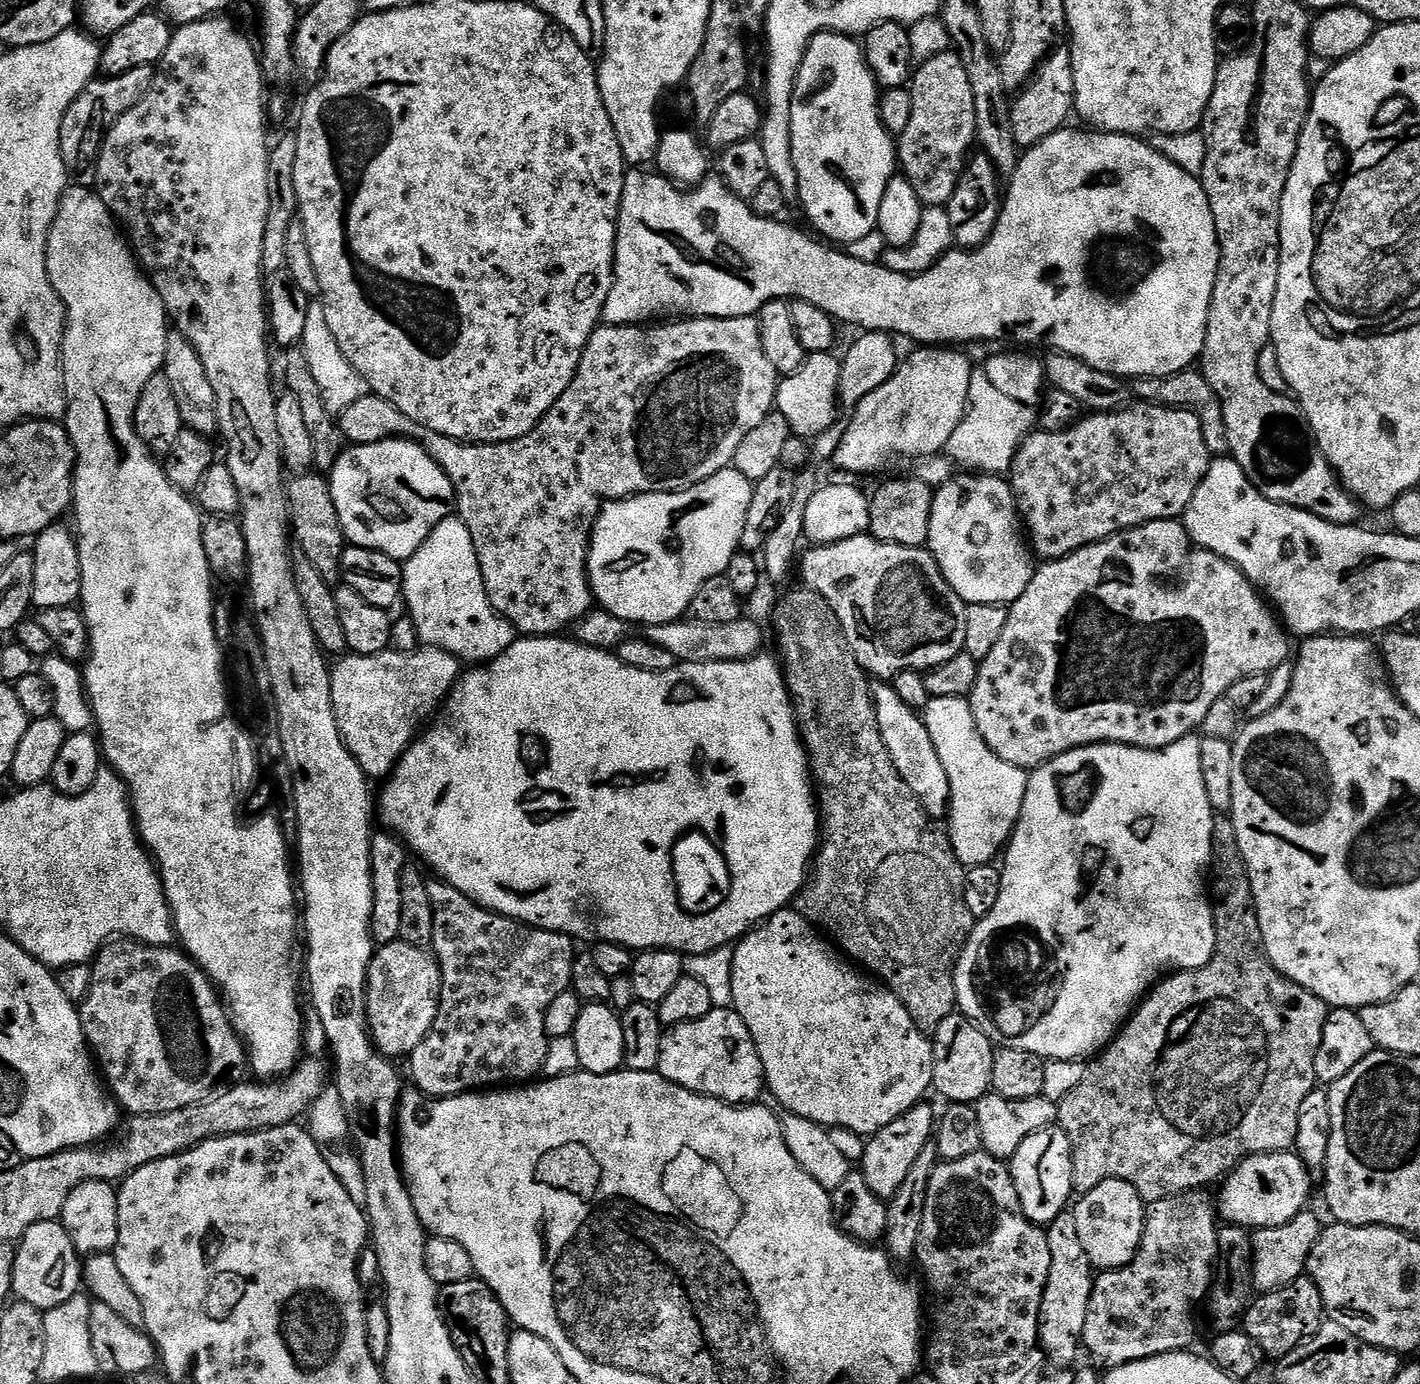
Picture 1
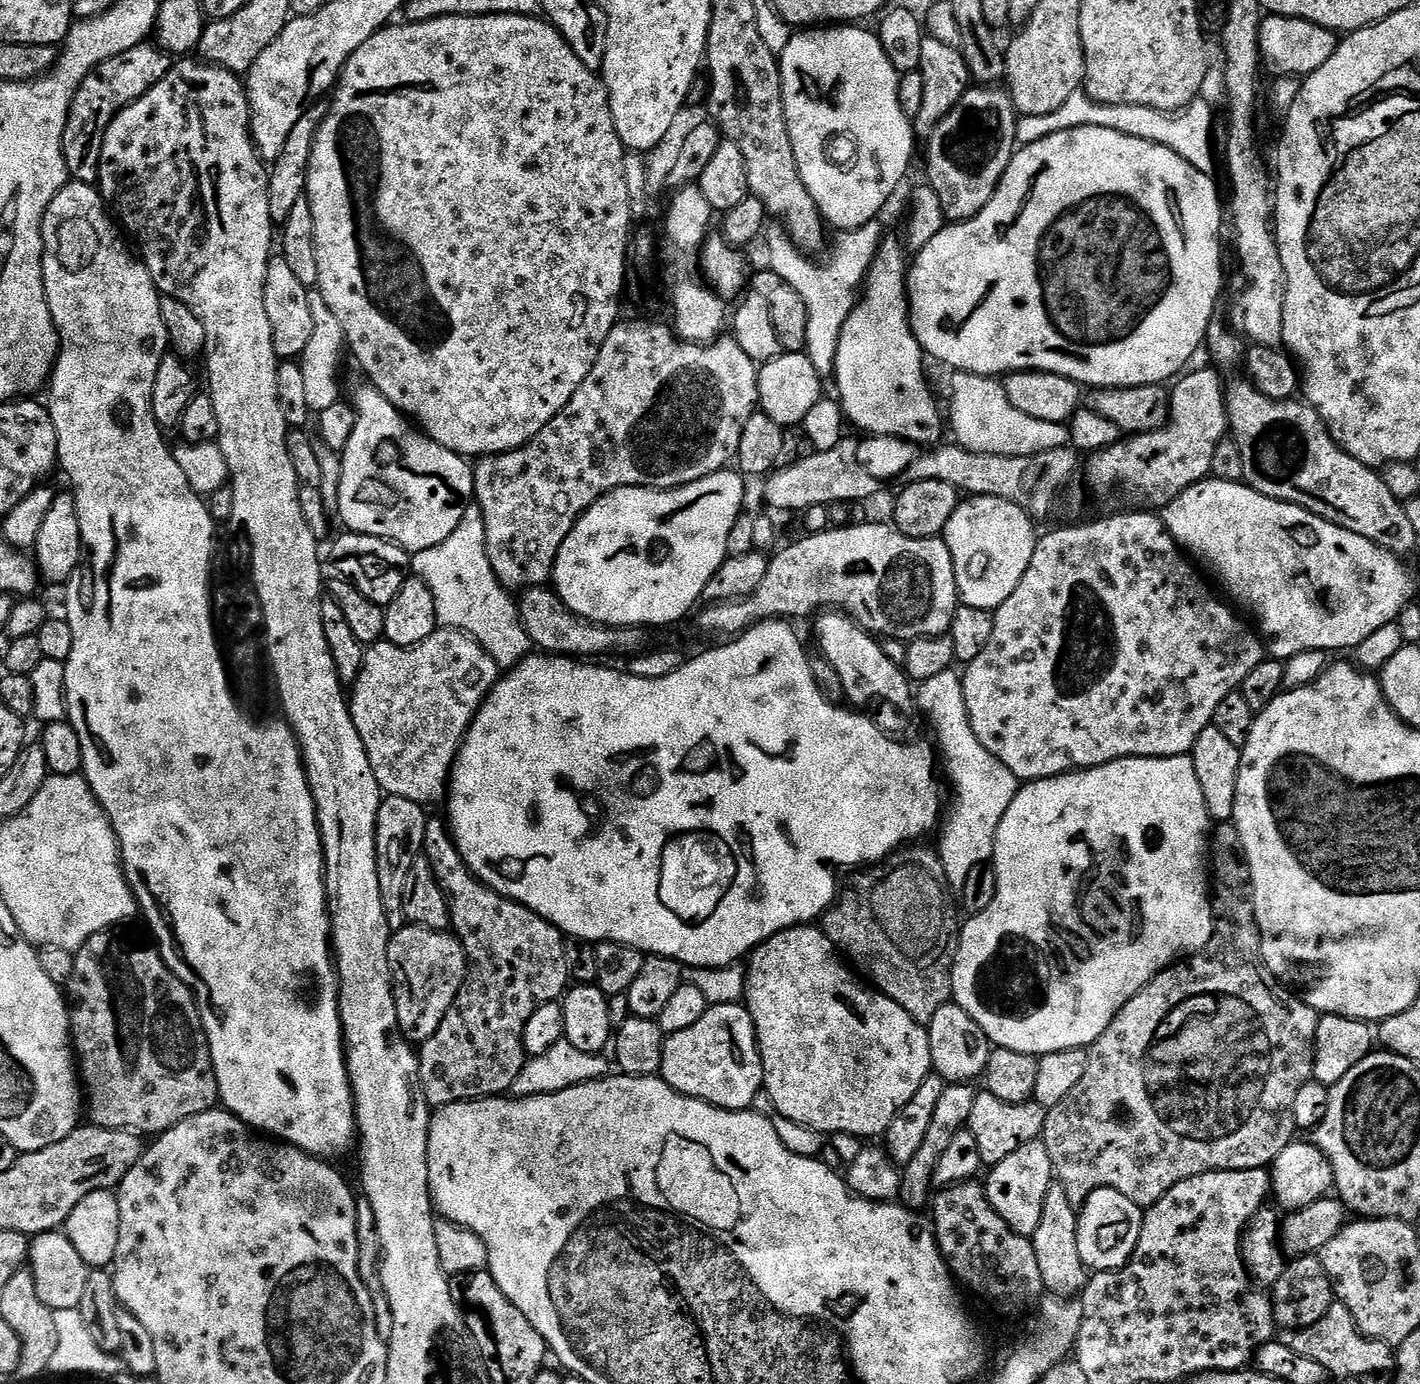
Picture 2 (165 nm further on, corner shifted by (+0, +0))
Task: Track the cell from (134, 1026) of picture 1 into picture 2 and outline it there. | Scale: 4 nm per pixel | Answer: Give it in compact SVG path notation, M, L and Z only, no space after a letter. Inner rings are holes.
M124 930L94 934L74 953L74 974L66 985L74 1056L86 1097L86 1116L95 1127L159 1134L194 1114L213 1111L220 1091L192 990L168 969L159 948L120 931Z

